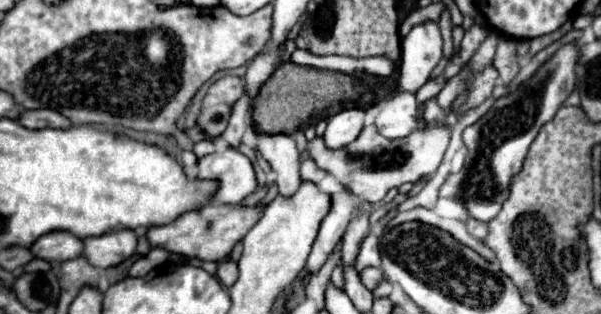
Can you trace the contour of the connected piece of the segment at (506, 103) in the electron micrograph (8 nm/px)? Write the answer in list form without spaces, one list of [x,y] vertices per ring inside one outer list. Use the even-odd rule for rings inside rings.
[[[573,41],[573,43],[567,43],[563,45],[551,59],[547,59],[539,69],[537,73],[533,73],[523,85],[519,85],[515,91],[511,91],[509,95],[503,95],[499,97],[493,107],[473,125],[469,125],[465,131],[463,131],[463,143],[467,147],[467,159],[465,159],[465,167],[461,173],[455,173],[455,175],[449,175],[439,191],[441,197],[461,197],[469,215],[473,219],[479,219],[479,221],[491,221],[503,207],[503,203],[507,201],[509,197],[509,187],[511,187],[511,181],[513,177],[519,175],[521,167],[523,167],[523,161],[525,161],[525,155],[529,151],[529,145],[533,143],[533,139],[537,137],[537,133],[541,131],[541,127],[545,123],[549,123],[557,109],[563,105],[563,101],[571,95],[571,91],[575,89],[575,83],[577,83],[577,73],[575,73],[575,67],[579,63],[579,45]]]

